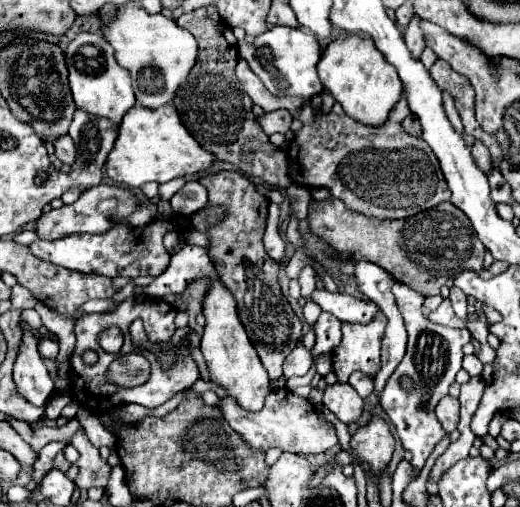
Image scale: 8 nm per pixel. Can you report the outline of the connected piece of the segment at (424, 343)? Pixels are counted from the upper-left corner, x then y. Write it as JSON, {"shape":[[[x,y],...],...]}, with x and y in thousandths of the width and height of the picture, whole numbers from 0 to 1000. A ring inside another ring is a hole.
{"shape":[[[763,556],[756,564],[756,584],[779,627],[779,647],[787,655],[787,679],[783,679],[783,698],[779,698],[775,714],[760,726],[760,734],[744,750],[737,777],[729,777],[729,793],[737,801],[737,809],[744,813],[744,821],[752,824],[752,832],[760,836],[763,856],[775,872],[775,884],[794,892],[790,915],[802,927],[810,927],[817,907],[833,892],[837,876],[856,860],[856,848],[837,821],[837,801],[852,781],[860,781],[863,761],[875,753],[875,738],[887,730],[890,682],[906,671],[906,655],[898,647],[879,651],[879,647],[860,647],[860,643],[844,643],[844,639],[829,635],[810,611],[817,588],[806,576],[790,572],[787,564],[775,564],[771,556]],[[779,738],[790,742],[802,757],[794,777],[783,777],[767,761],[767,746]]]}

